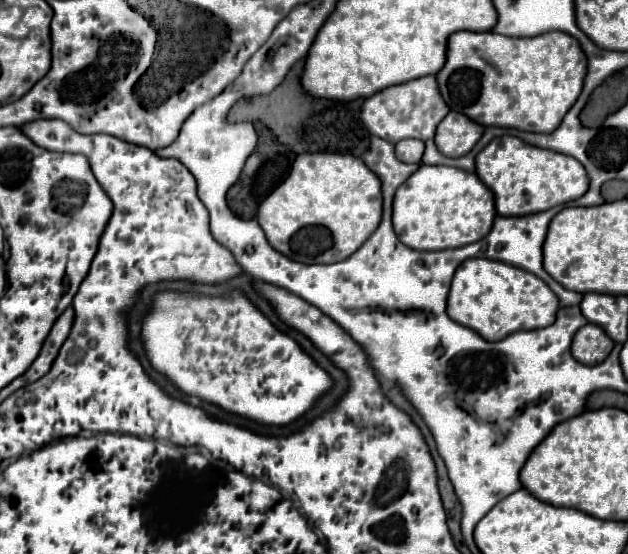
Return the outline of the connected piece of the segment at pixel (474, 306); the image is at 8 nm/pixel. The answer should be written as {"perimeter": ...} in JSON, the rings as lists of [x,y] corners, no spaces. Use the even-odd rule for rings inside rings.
{"perimeter":[[[469,258],[457,268],[453,276],[447,314],[457,324],[477,332],[483,340],[495,342],[517,330],[551,326],[555,322],[557,306],[557,296],[541,278],[535,278],[535,274],[497,260]]]}

